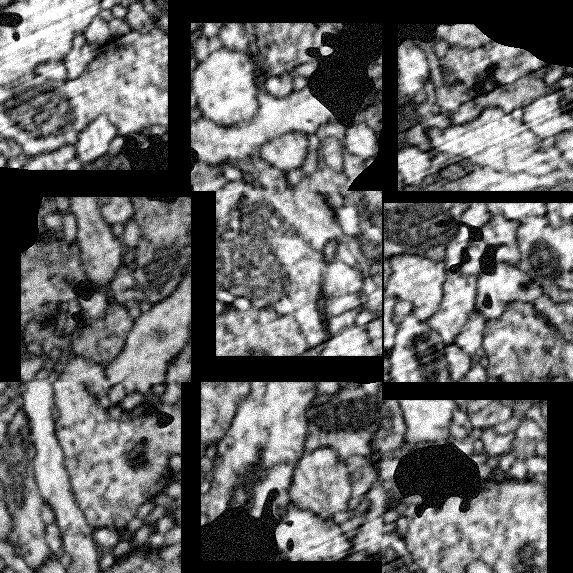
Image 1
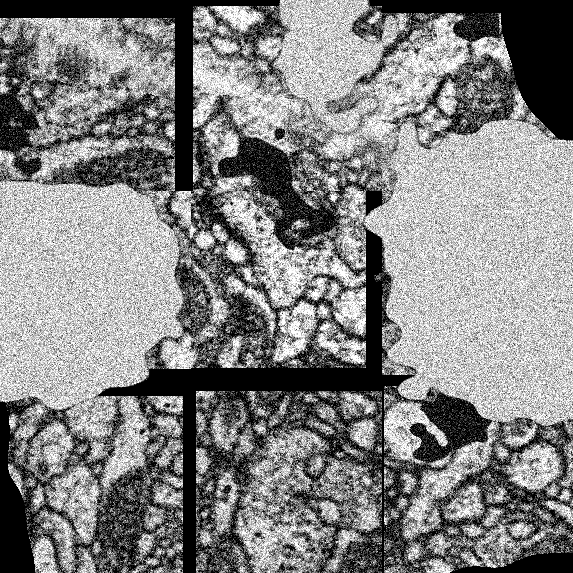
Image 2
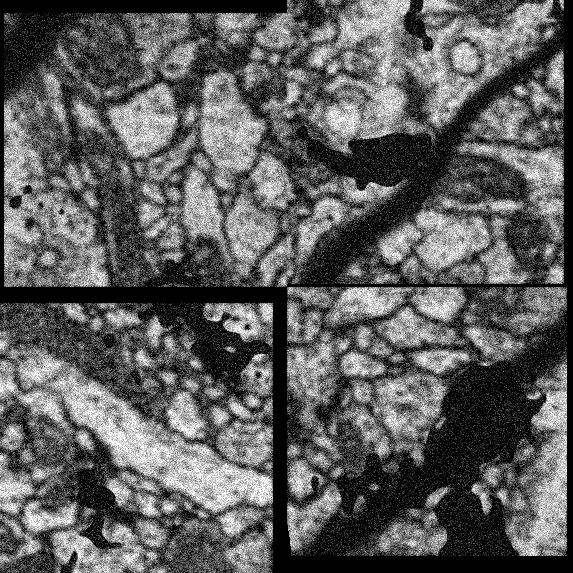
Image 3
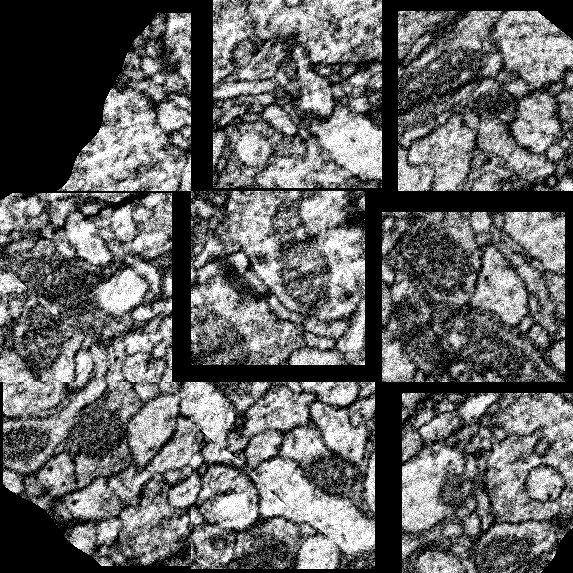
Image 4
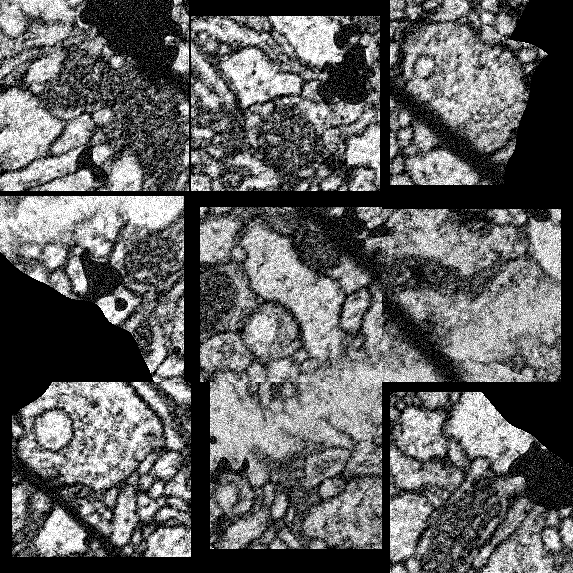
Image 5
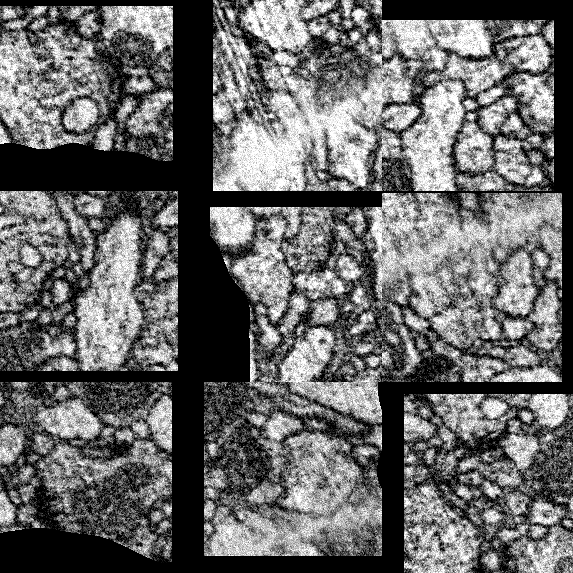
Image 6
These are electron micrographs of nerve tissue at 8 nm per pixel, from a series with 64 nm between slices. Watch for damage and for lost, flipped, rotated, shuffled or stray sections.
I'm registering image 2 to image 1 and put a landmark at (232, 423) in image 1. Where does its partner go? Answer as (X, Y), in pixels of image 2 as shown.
(75, 142)

